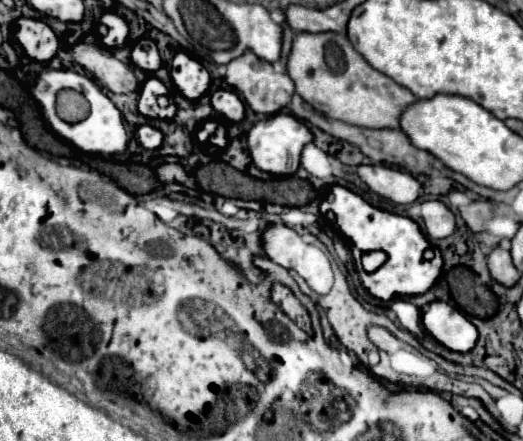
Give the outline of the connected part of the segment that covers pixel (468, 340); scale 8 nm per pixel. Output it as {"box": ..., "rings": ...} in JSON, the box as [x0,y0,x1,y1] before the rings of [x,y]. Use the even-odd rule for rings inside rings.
{"box":[422,301,478,353],"rings":[[[432,301],[422,313],[422,325],[450,351],[468,353],[474,349],[478,339],[478,329],[468,321],[468,317],[446,301]]]}

